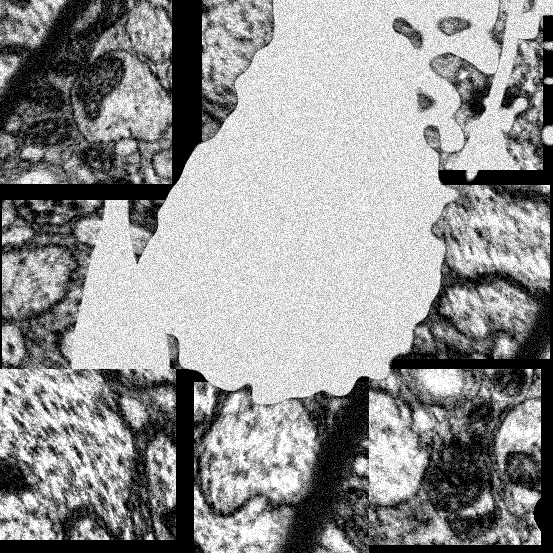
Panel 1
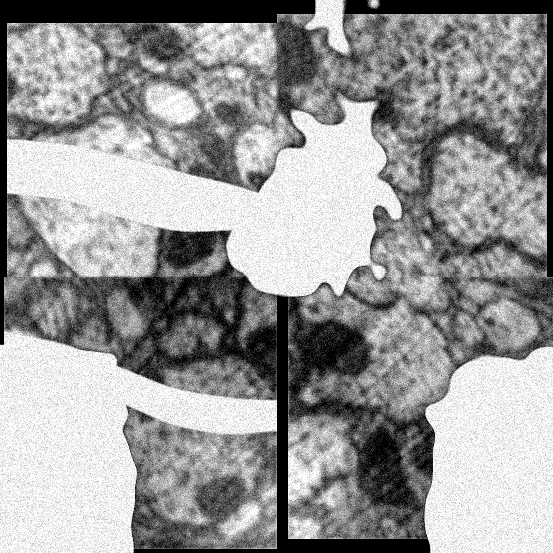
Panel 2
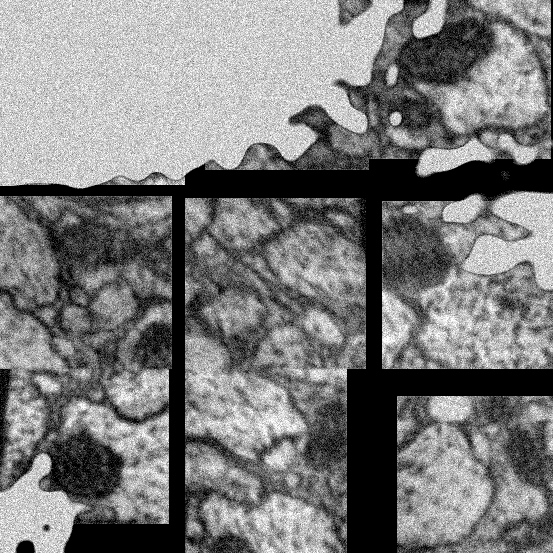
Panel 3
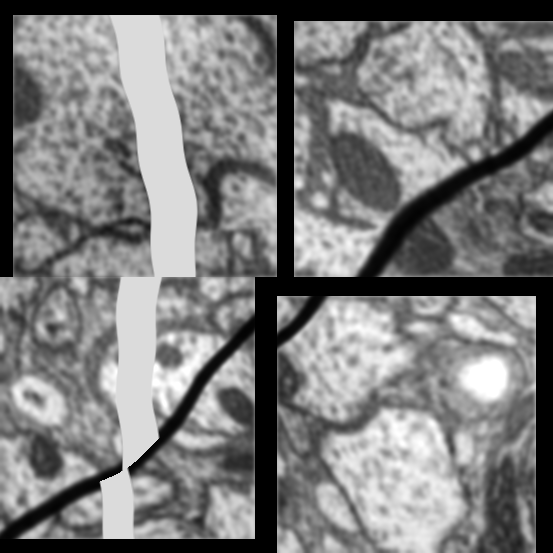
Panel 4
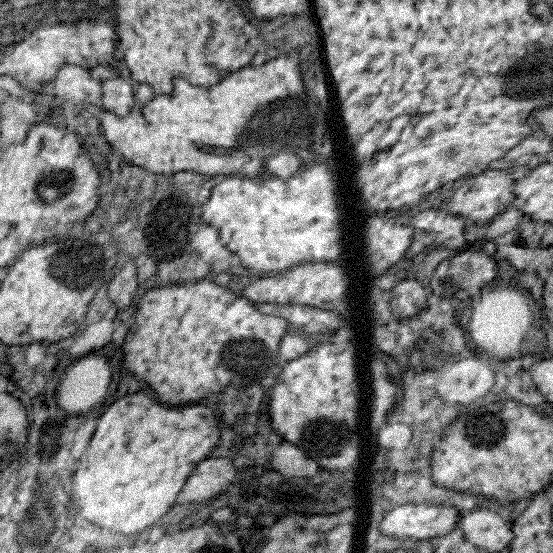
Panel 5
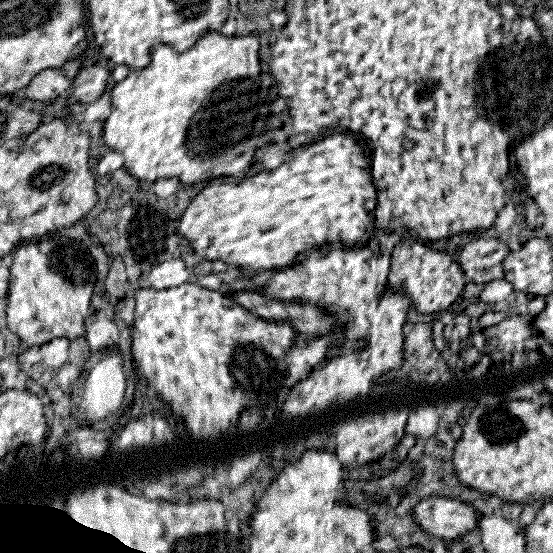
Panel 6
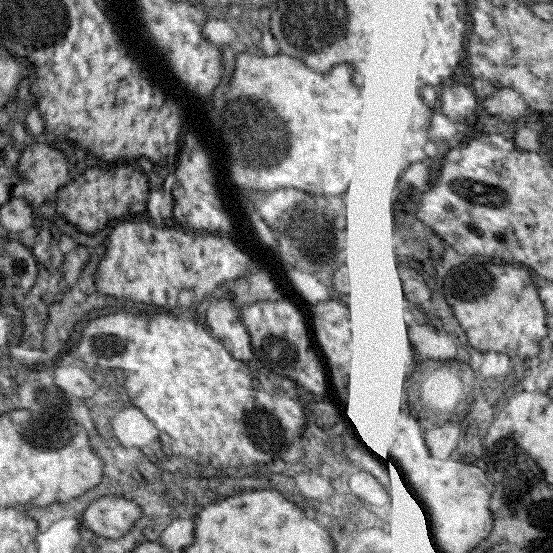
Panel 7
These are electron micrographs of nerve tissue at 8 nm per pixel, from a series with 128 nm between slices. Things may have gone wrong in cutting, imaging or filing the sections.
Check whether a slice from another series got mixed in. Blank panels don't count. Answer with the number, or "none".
none

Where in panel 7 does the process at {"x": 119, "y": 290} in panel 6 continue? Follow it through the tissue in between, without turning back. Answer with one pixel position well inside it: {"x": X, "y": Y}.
{"x": 415, "y": 289}

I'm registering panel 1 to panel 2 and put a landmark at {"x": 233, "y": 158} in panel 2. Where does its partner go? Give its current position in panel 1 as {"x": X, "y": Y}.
{"x": 496, "y": 440}

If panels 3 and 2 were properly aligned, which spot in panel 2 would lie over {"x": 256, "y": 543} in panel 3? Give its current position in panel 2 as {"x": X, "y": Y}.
{"x": 17, "y": 65}

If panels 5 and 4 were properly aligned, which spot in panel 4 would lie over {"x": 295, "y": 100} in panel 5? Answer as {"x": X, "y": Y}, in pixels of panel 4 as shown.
{"x": 341, "y": 138}

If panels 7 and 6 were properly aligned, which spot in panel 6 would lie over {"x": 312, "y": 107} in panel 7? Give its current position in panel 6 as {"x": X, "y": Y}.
{"x": 179, "y": 86}

